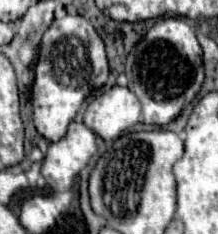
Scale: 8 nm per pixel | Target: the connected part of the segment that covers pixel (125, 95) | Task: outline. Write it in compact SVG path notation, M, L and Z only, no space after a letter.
M113 86L87 106L83 122L103 140L115 140L125 130L143 122L141 102L129 88Z

